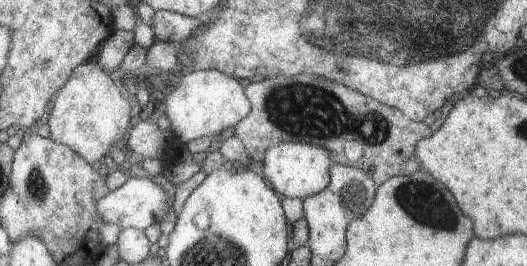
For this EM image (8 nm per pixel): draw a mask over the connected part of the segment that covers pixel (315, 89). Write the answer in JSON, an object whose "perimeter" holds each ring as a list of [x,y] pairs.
{"perimeter":[[[280,73],[252,82],[243,88],[243,91],[250,100],[251,111],[246,118],[235,123],[233,135],[246,148],[250,161],[258,161],[258,163],[263,160],[263,155],[268,147],[282,142],[316,144],[331,153],[334,164],[360,168],[379,185],[392,176],[404,176],[418,170],[419,164],[414,158],[414,147],[433,132],[424,122],[412,121],[398,108],[377,102],[355,89],[317,75],[283,76]]]}

